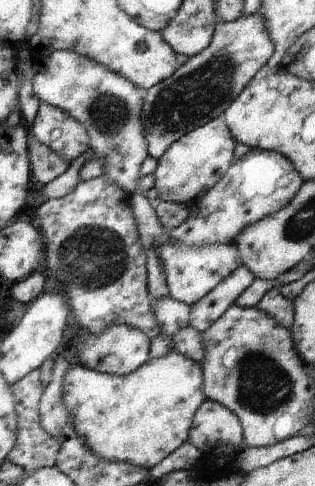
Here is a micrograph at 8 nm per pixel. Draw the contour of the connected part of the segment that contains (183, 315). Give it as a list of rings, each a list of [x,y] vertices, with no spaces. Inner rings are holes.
[[[164,297],[152,305],[156,322],[161,333],[174,336],[180,329],[190,326],[191,305],[177,301],[172,297]]]

